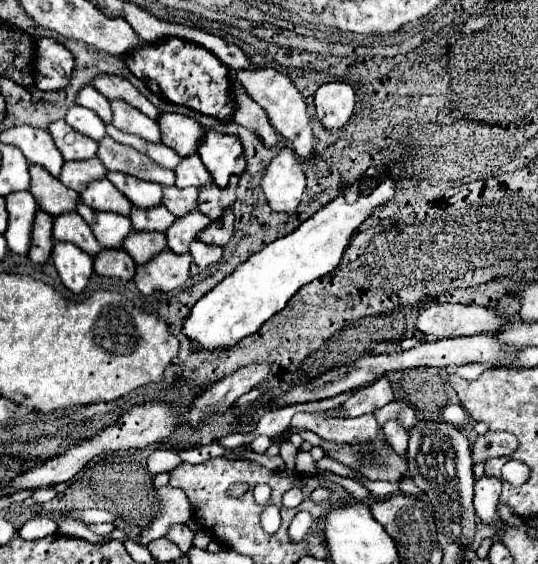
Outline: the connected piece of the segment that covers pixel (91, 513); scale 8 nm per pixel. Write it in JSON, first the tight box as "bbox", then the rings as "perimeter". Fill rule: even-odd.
{"bbox":[67,510,115,524],"perimeter":[[[73,510],[73,512],[67,512],[71,514],[71,518],[77,518],[77,520],[85,520],[85,524],[91,524],[91,522],[113,522],[115,518],[105,512],[105,510]]]}

